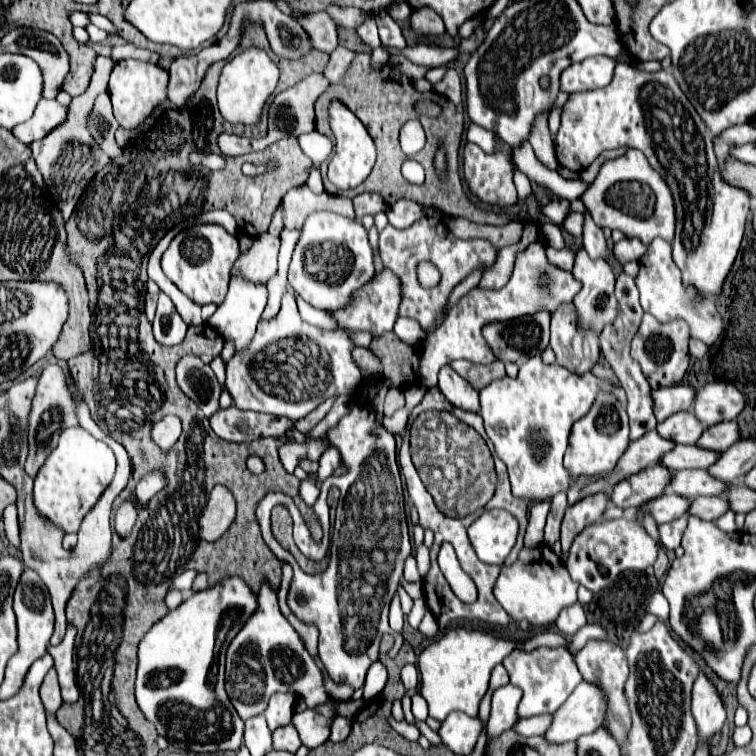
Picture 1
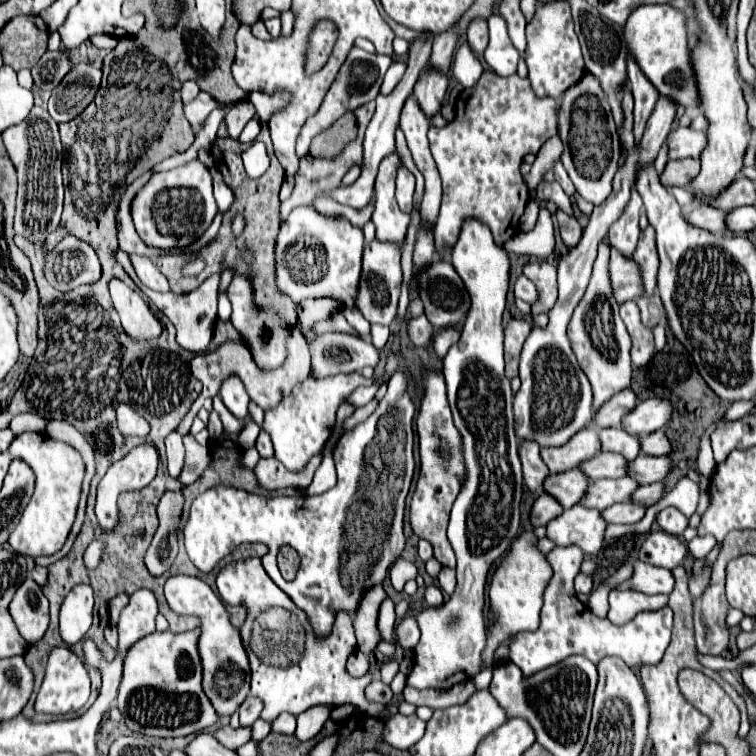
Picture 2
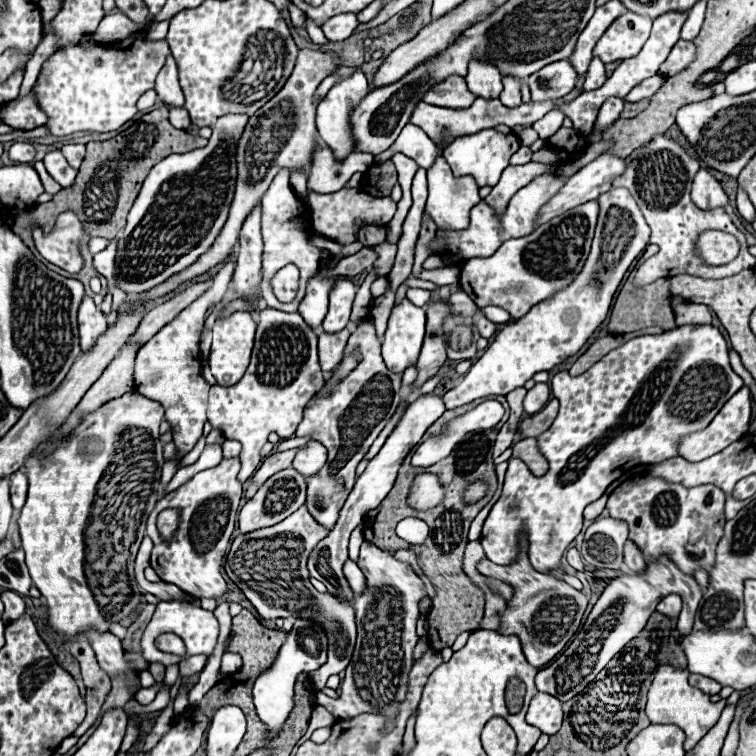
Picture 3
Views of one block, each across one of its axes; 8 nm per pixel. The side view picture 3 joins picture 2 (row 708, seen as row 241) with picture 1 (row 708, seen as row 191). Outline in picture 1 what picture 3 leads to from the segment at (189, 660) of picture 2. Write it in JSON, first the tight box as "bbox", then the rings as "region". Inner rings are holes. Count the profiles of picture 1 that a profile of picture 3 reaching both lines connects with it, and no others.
{"bbox":[136,576,258,754],"region":[[[232,576],[194,592],[142,638],[136,678],[138,706],[174,748],[196,754],[240,750],[244,722],[224,690],[224,658],[230,642],[256,610],[258,594],[244,578]]]}

